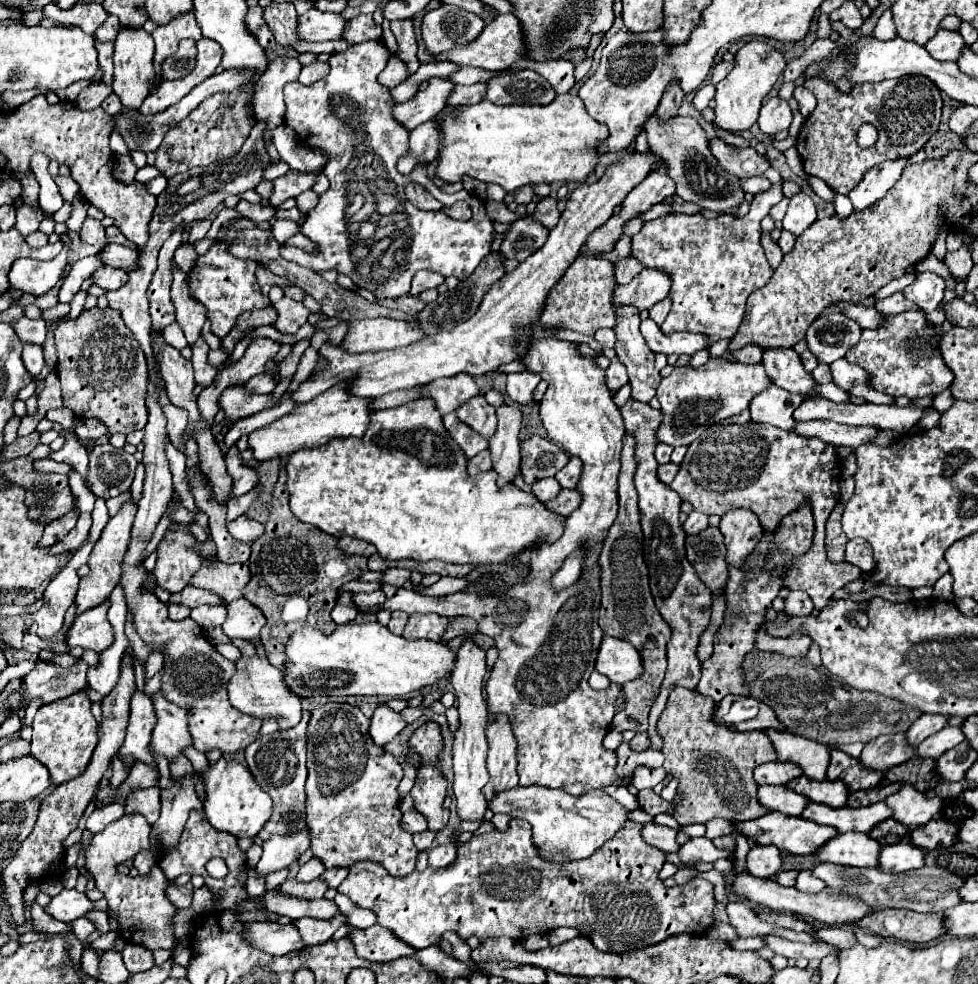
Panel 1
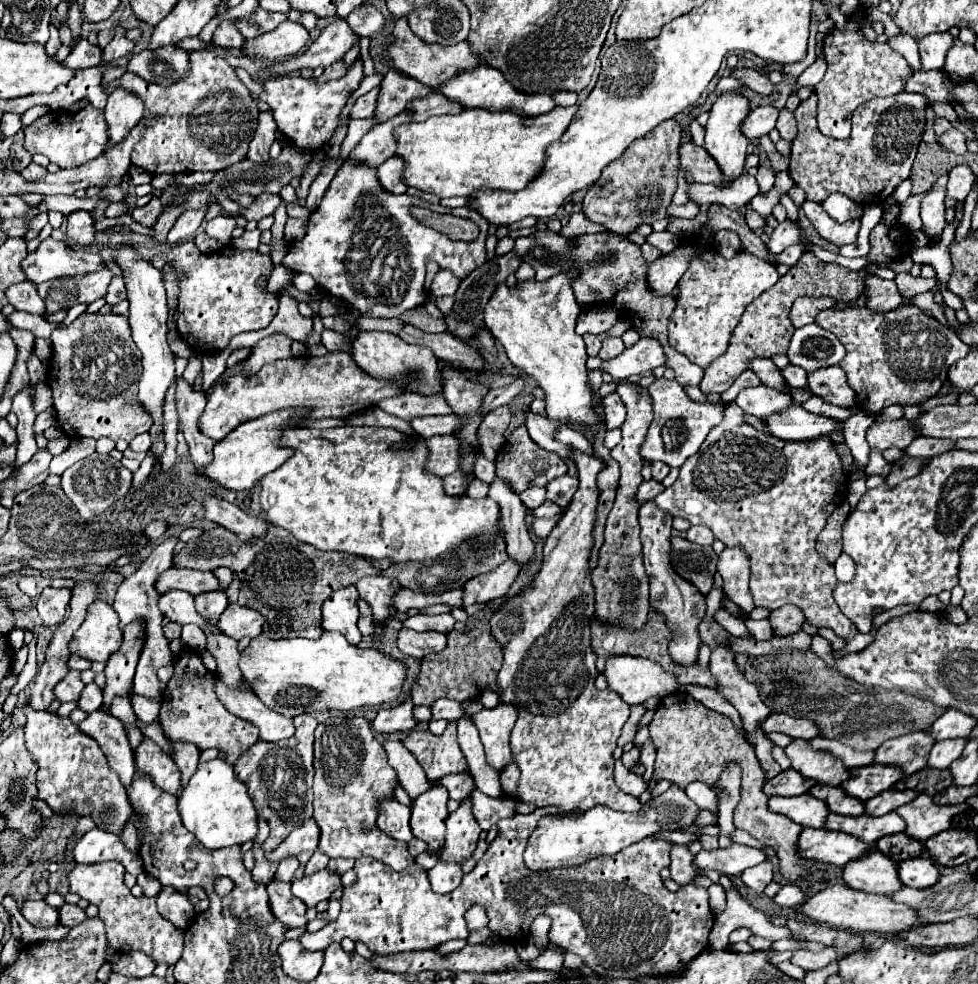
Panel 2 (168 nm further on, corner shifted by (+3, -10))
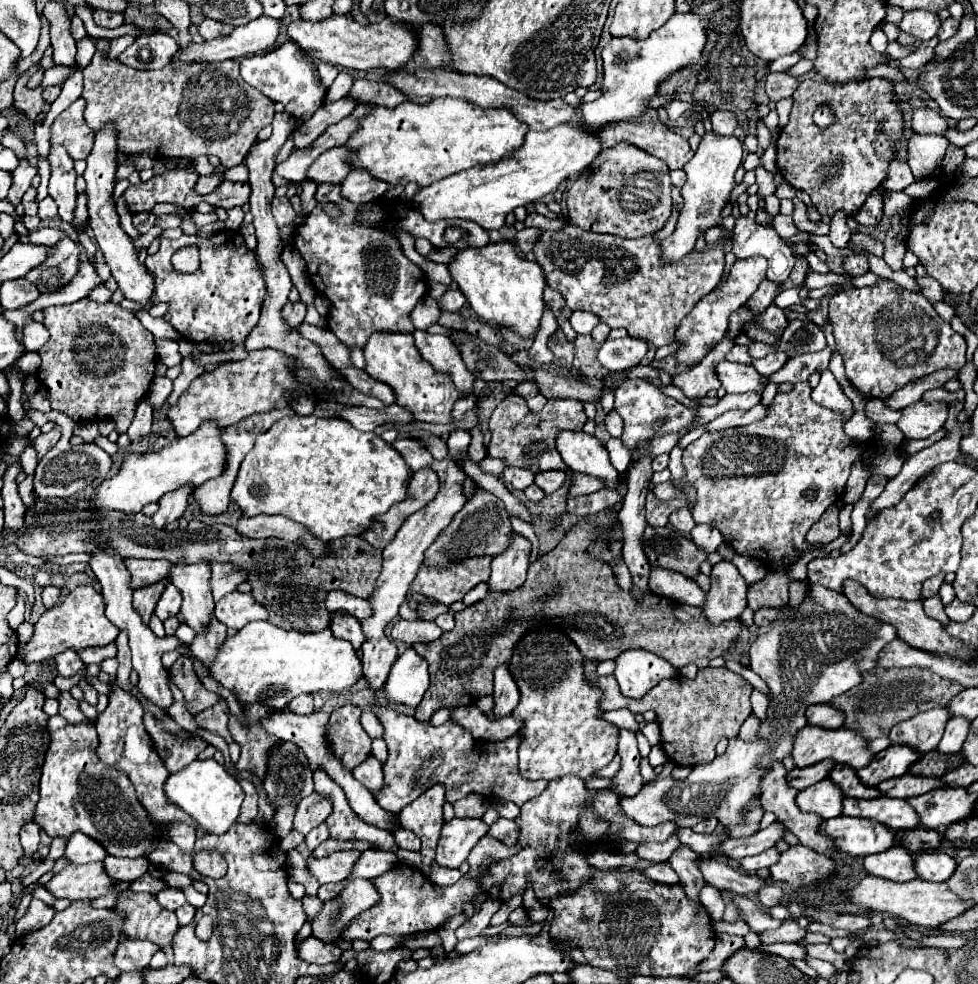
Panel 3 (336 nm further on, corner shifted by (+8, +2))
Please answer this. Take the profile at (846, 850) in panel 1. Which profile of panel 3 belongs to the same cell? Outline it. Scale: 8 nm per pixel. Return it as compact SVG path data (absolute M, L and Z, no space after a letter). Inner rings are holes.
M891 847L883 853L863 857L863 869L869 875L891 881L911 881L917 877L913 871L913 857L903 847Z

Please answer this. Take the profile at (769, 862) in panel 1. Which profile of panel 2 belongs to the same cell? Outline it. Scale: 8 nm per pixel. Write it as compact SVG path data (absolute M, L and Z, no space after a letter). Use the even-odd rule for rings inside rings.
M766 859L764 863L746 869L740 879L746 883L746 887L750 887L756 893L762 893L764 887L772 881L772 863Z

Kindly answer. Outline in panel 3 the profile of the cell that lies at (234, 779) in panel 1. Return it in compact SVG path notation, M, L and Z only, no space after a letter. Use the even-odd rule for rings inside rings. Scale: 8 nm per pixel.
M213 757L195 759L183 771L169 775L165 783L165 795L173 805L181 807L187 815L191 815L203 831L215 833L215 835L225 833L237 821L241 803L245 799L245 793L237 783L237 779L231 773L227 773L225 765L217 763Z

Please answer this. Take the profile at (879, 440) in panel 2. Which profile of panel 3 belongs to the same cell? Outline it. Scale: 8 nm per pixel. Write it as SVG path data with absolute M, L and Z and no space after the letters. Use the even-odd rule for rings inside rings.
M913 403L901 411L897 427L907 439L925 439L939 431L947 419L945 403Z

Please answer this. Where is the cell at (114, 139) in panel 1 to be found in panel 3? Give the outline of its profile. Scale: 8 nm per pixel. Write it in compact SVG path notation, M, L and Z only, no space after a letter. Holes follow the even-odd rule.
M75 63L75 65L55 65L55 67L51 67L51 69L47 69L45 73L43 73L43 81L41 81L41 85L39 87L51 87L51 85L63 85L71 75L75 75L77 71L81 71L81 67Z

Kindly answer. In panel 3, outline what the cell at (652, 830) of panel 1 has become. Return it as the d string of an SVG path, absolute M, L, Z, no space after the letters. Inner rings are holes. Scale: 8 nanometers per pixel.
M679 845L673 851L673 855L669 857L671 867L679 875L679 883L685 887L685 891L691 899L697 899L697 893L703 887L703 875L699 869L699 861L701 861L701 857L687 845Z

